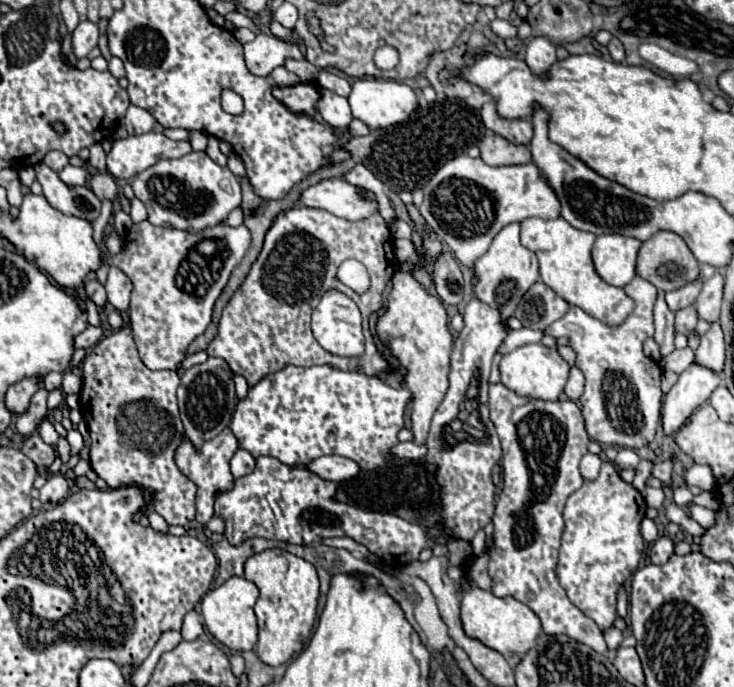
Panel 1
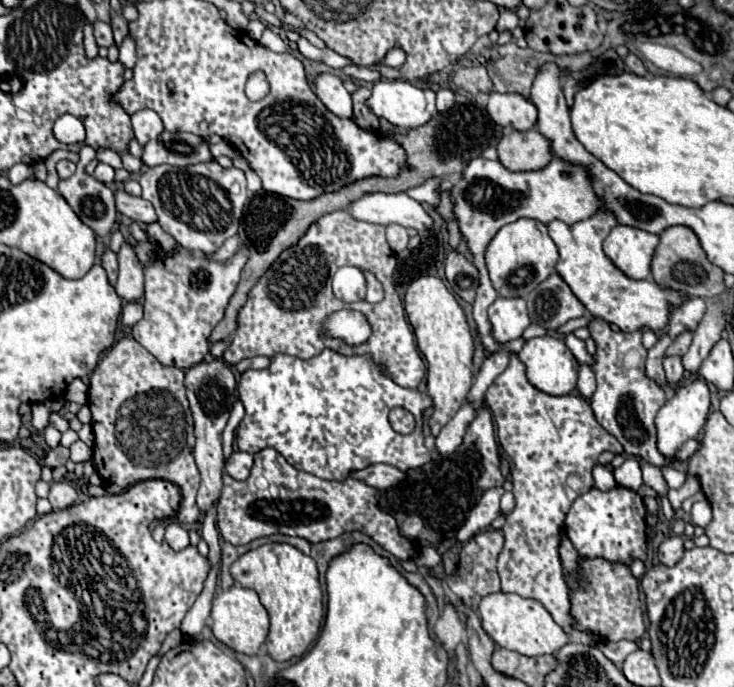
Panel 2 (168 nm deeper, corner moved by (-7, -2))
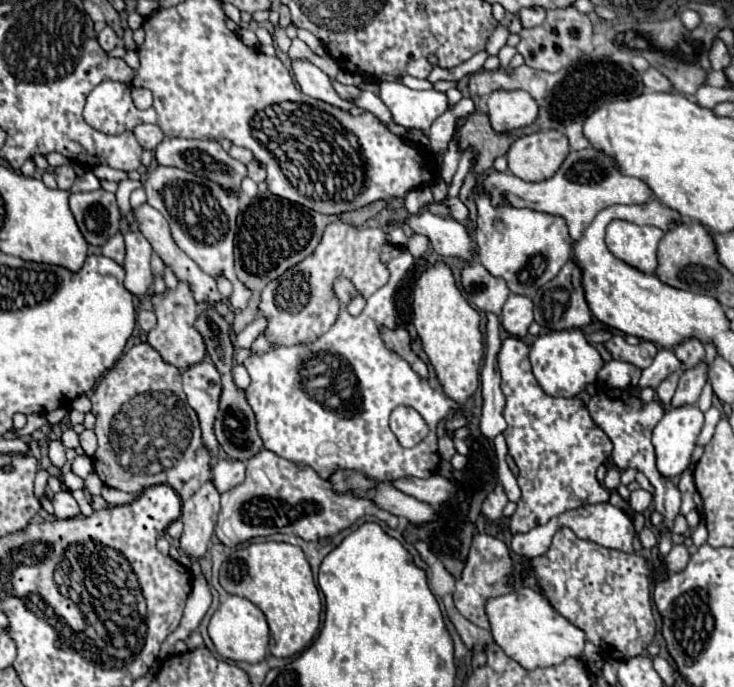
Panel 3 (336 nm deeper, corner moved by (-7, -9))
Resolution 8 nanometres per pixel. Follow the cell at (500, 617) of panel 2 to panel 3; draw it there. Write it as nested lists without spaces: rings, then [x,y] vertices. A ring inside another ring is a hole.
[[[518,587],[518,591],[490,599],[486,603],[486,613],[494,641],[524,669],[552,667],[568,657],[580,657],[584,649],[586,641],[582,629],[570,625],[570,621],[566,621],[566,617],[562,617],[540,591],[530,587]]]

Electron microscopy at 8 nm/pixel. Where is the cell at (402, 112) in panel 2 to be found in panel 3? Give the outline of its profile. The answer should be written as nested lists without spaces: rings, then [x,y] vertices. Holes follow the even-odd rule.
[[[380,83],[380,97],[392,111],[398,125],[428,131],[430,125],[448,109],[448,97],[442,91],[416,91],[402,83]]]

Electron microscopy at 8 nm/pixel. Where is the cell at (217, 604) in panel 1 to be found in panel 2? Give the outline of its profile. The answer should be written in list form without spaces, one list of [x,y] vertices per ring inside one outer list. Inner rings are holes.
[[[234,584],[226,592],[220,592],[214,596],[212,602],[212,632],[214,636],[226,644],[228,648],[240,652],[240,654],[258,654],[258,648],[268,636],[268,612],[260,604],[260,598],[254,590]]]

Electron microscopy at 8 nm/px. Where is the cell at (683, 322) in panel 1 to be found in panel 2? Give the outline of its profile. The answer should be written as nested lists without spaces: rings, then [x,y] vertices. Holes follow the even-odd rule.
[[[686,330],[686,332],[682,332],[680,336],[676,336],[676,338],[672,340],[672,344],[668,346],[666,354],[668,354],[668,356],[670,356],[670,354],[678,354],[678,356],[682,356],[682,354],[688,350],[690,342],[692,342],[692,332]]]

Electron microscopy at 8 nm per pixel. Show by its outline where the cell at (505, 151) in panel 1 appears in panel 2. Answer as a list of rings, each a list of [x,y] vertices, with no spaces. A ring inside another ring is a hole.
[[[506,130],[496,150],[500,164],[514,172],[540,170],[552,160],[550,142],[538,130]]]

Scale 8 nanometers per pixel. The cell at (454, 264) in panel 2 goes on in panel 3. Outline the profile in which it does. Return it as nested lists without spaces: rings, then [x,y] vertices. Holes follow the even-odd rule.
[[[474,263],[474,265],[468,265],[462,269],[460,285],[462,285],[464,297],[474,307],[500,317],[502,305],[506,303],[506,299],[510,295],[510,289],[508,289],[506,281],[502,281],[502,277],[494,277],[486,271],[484,265]]]

